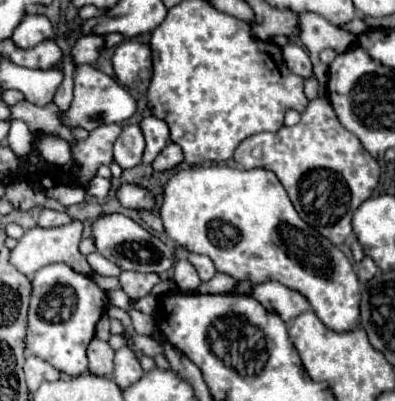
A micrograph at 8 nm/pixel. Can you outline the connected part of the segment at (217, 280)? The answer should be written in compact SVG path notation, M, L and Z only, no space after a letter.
M218 272L210 282L202 282L196 292L200 292L200 294L230 294L234 290L234 286L236 286L234 278Z

